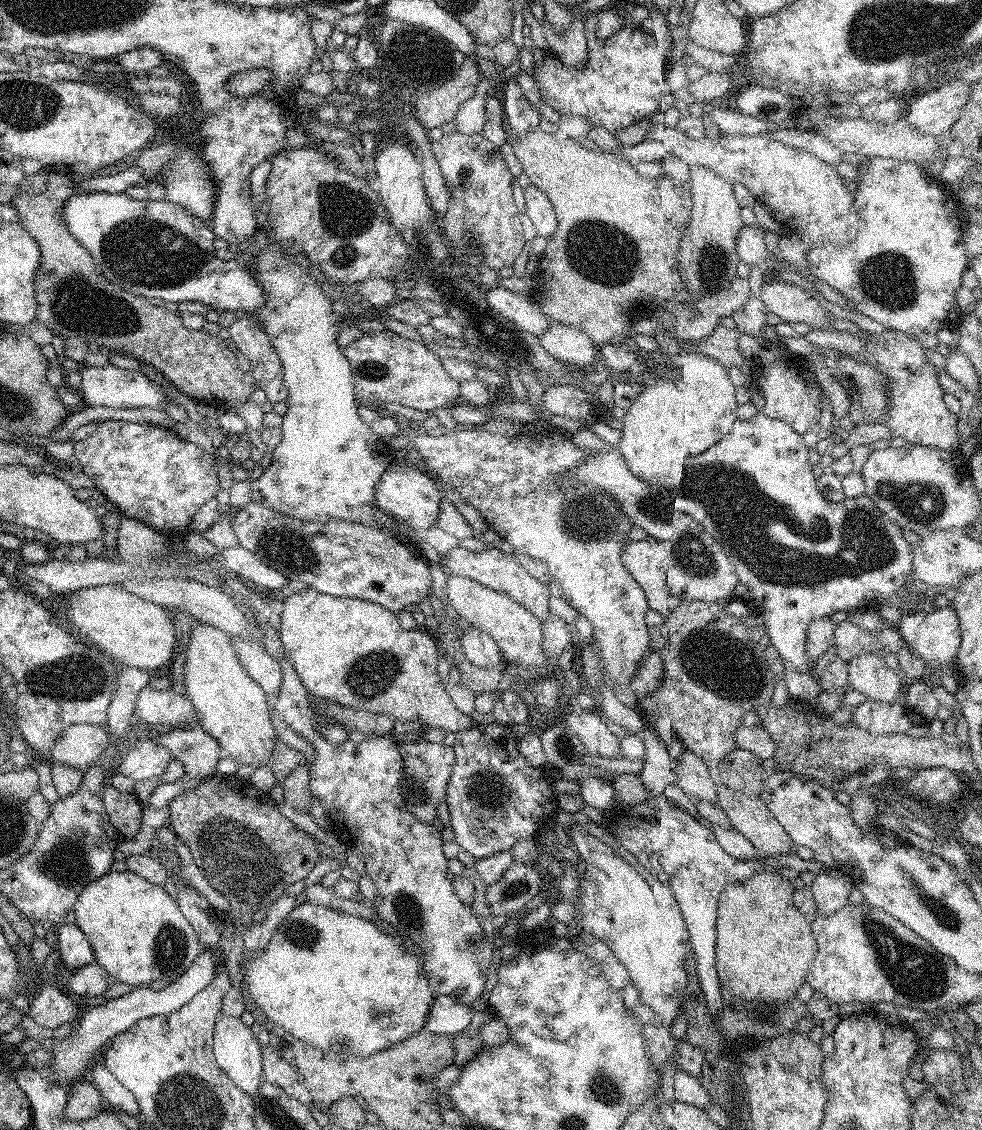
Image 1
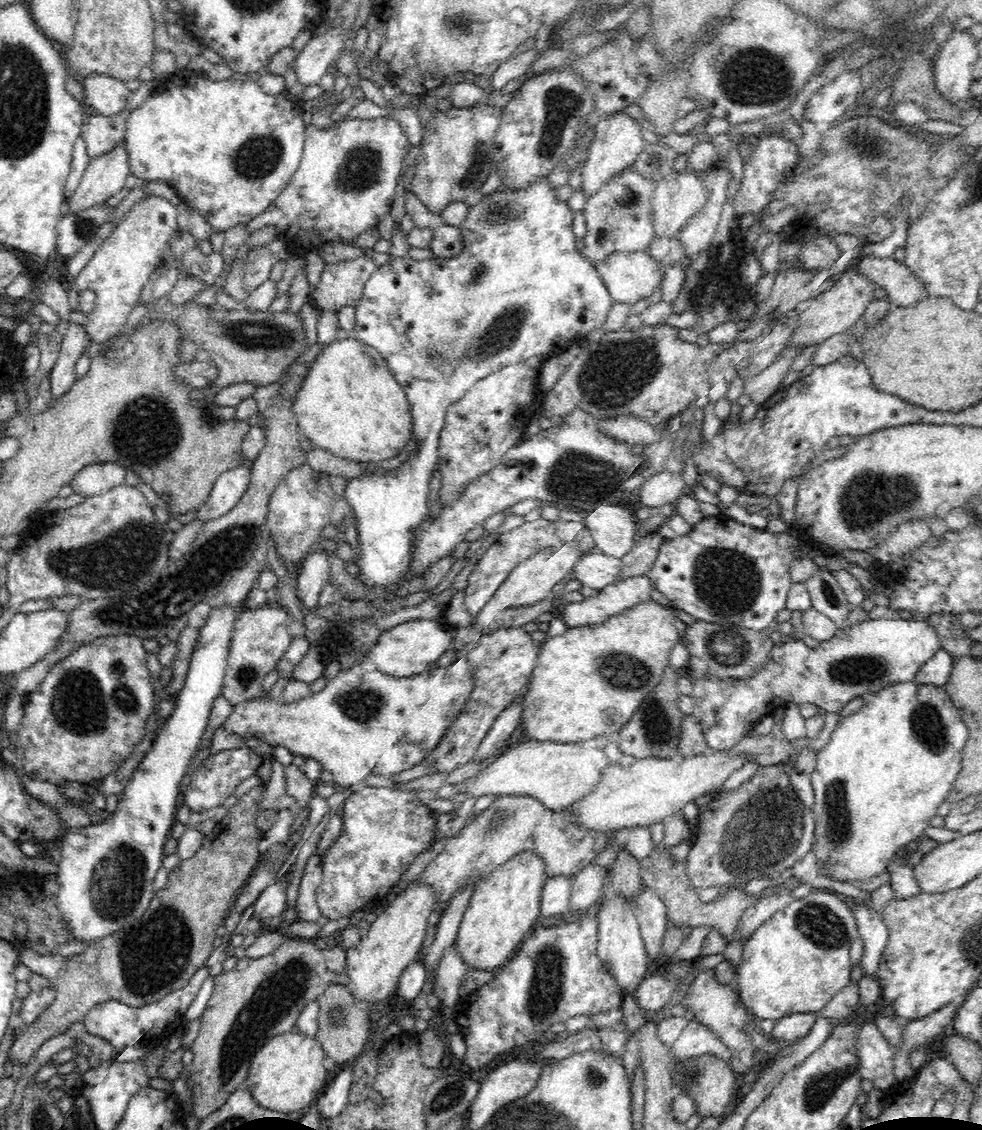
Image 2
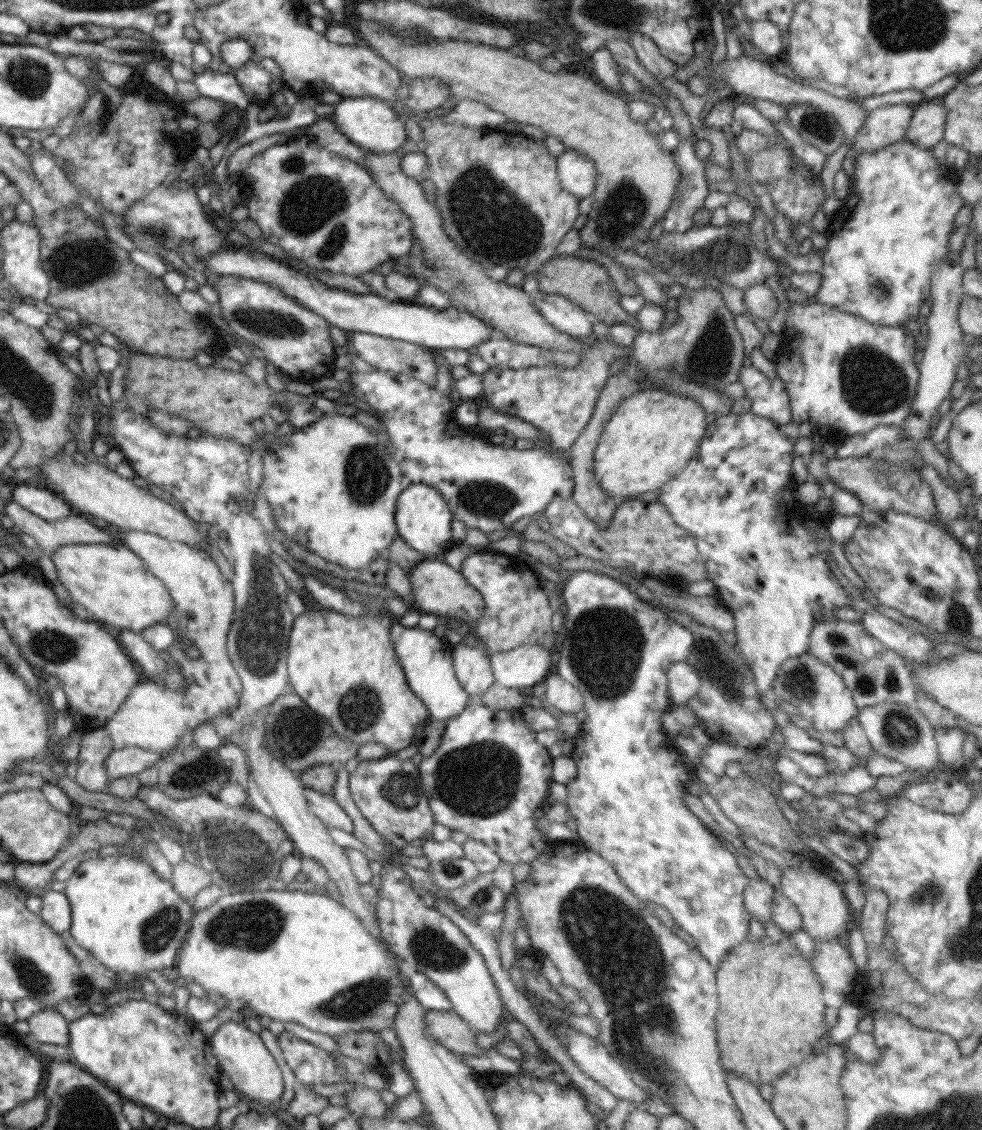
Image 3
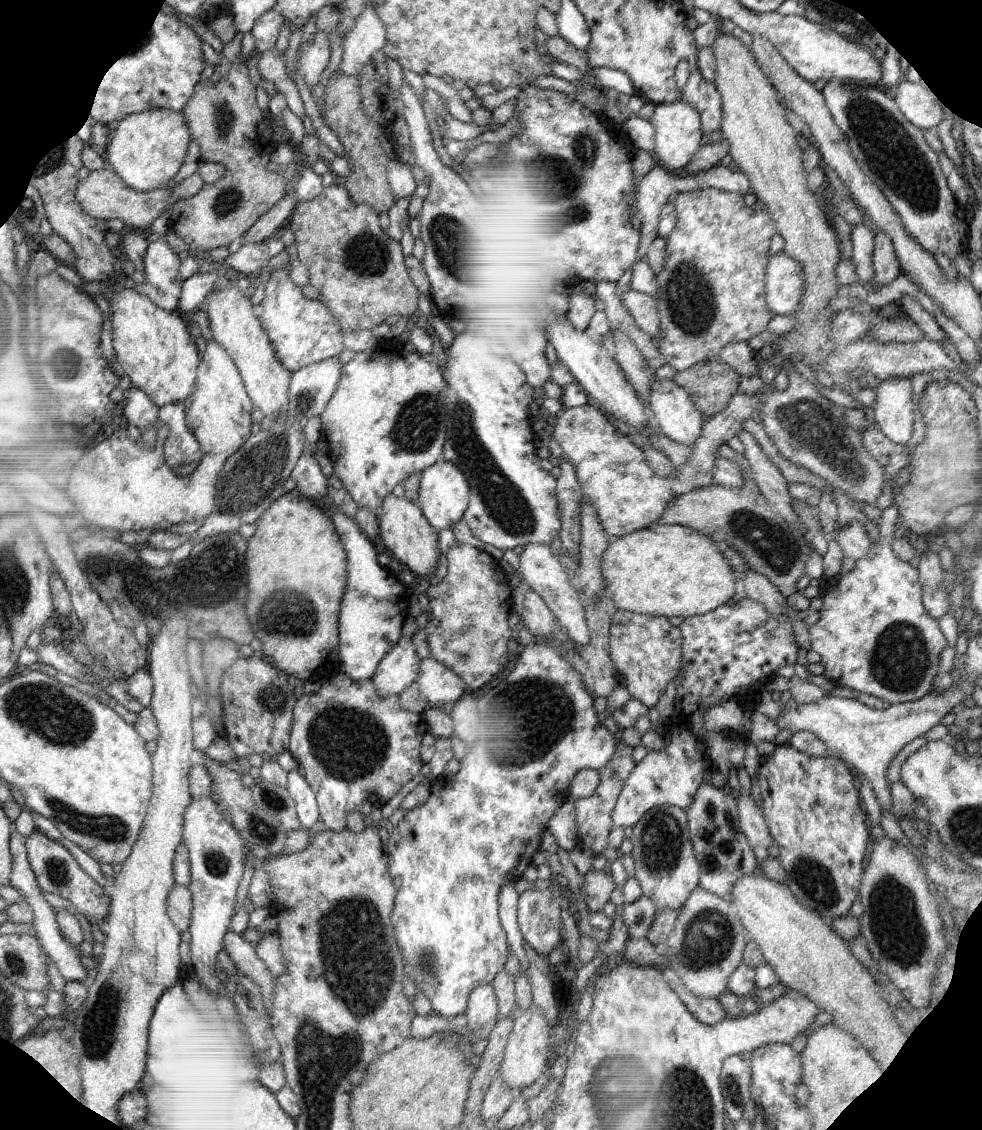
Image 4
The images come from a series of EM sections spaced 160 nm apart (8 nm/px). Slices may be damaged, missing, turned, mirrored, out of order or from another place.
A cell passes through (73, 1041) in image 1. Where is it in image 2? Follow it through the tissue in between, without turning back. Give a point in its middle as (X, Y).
(871, 927)

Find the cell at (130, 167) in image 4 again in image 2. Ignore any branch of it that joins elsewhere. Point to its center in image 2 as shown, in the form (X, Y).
(289, 1073)

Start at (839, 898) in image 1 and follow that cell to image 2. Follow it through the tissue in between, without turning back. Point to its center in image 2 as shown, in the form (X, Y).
(904, 288)

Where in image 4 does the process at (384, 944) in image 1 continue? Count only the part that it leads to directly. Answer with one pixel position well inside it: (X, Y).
(73, 759)

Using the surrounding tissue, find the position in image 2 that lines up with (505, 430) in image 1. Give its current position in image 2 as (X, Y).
(324, 567)

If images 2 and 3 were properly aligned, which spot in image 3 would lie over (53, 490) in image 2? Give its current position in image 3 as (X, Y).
(559, 141)

